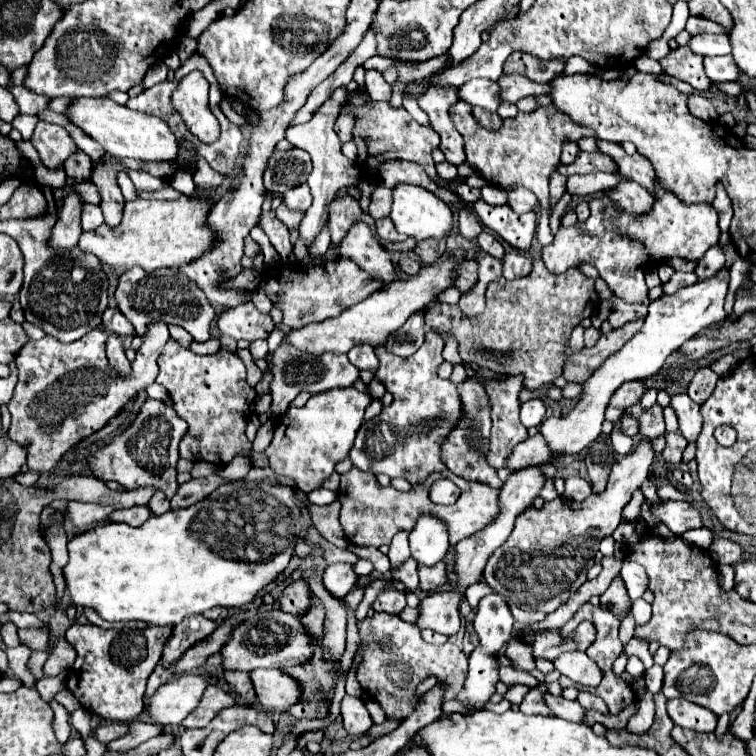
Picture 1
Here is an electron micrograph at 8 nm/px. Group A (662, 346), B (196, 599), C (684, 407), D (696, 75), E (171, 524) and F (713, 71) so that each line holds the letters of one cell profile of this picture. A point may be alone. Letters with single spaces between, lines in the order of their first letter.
A
B E
C
D
F

